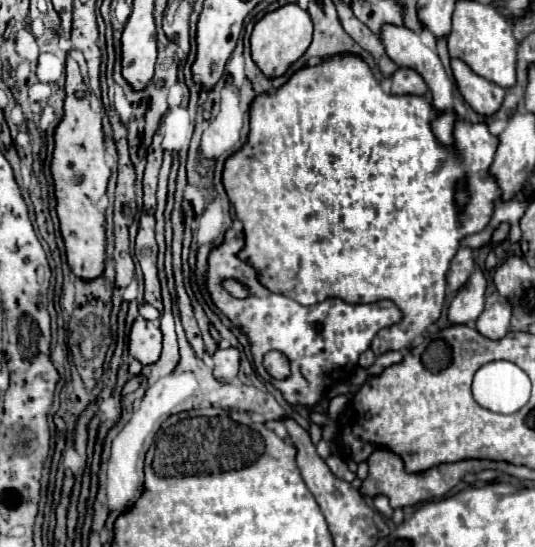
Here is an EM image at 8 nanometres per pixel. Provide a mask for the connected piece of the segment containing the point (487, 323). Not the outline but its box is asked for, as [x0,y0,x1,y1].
[477,292,511,340]

